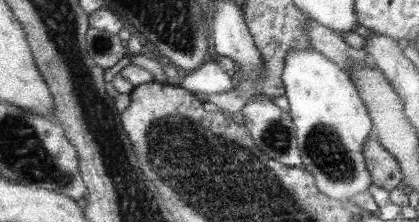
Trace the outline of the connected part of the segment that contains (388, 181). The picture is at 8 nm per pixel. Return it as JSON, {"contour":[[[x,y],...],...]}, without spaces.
{"contour":[[[375,136],[367,138],[365,162],[367,162],[367,170],[371,172],[373,184],[387,192],[397,188],[397,184],[403,180],[403,170],[401,170],[399,162],[395,160],[395,156],[391,152],[387,152],[379,144],[379,140]]]}

